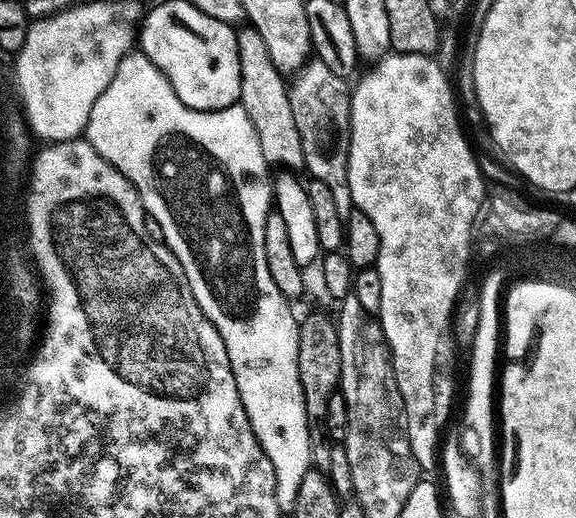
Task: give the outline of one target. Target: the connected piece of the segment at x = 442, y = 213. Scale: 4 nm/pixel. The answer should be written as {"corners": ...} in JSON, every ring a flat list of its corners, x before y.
{"corners":[[391,53,377,60,371,66,374,67,371,71,361,72,362,80,358,84,355,82,350,92,350,152,348,153,348,189,352,193,354,207,362,211,364,217,372,221,372,225,376,225,376,233,380,236,380,257,376,264,380,273,380,309,376,318,382,324,386,345,390,349,390,364,396,377,396,389,400,389,400,397,404,397,408,441,412,445,412,453,416,457,419,468,426,473,430,473,434,466,436,468,439,466,440,440,443,438,442,426,450,415,449,397,438,395,437,385,439,384,433,374,433,365,436,362,434,349,437,347,438,334,442,330,442,324,445,323,446,313,454,309,450,299,454,298,454,292,457,291,458,282,462,277,463,260,466,259,467,231,469,231,471,215,474,215,475,207,478,206,481,184,484,180,484,173,478,168,478,159,474,156,475,148,467,133,465,135,462,132,463,120,460,118,460,107,458,109,454,104,454,91,450,88,450,83,436,60,437,58,429,55]]}

